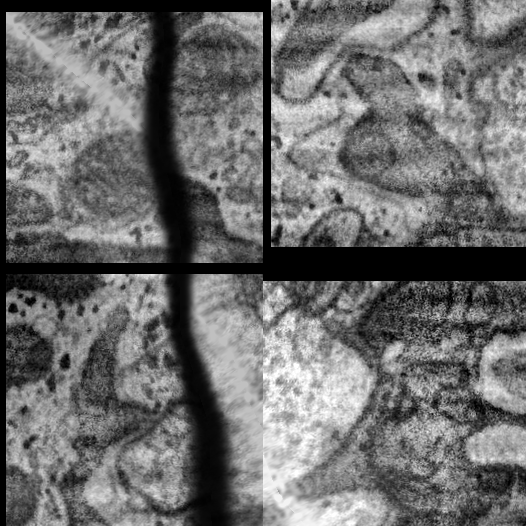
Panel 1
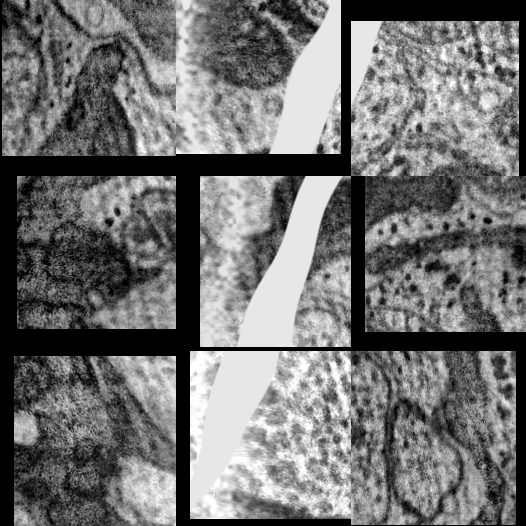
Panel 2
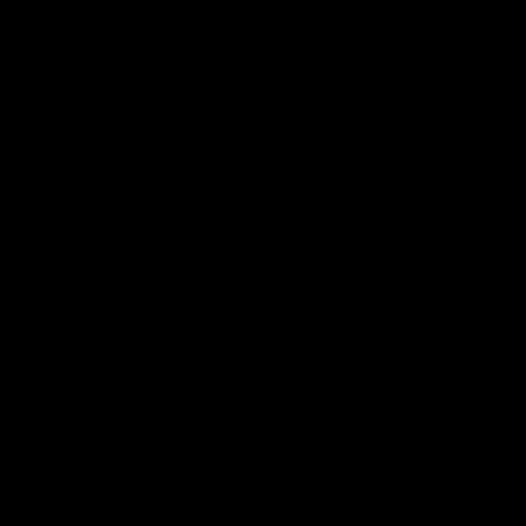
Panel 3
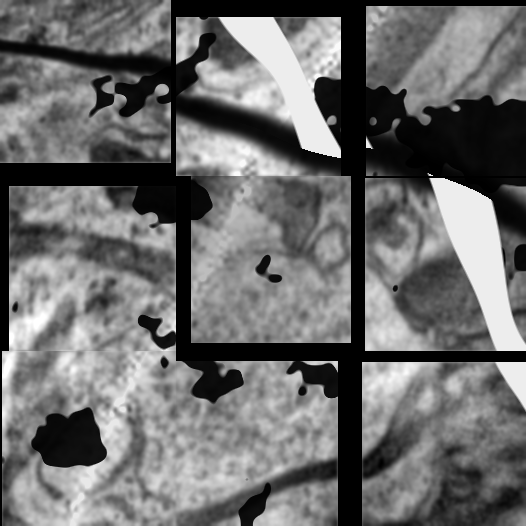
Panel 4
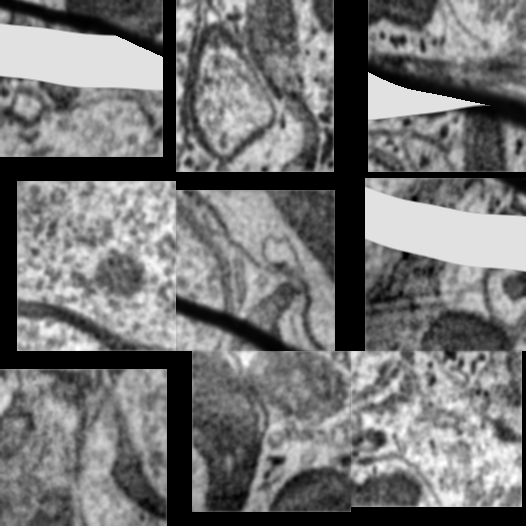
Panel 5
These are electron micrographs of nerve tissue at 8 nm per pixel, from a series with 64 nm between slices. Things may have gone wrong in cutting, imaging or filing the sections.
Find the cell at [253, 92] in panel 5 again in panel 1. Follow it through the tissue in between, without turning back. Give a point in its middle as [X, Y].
[179, 466]

